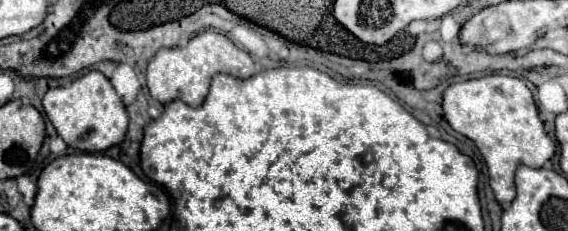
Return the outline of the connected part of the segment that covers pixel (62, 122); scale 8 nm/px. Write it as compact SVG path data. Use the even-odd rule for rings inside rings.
M89 71L87 75L75 79L69 87L49 89L43 97L43 109L53 127L57 129L59 137L69 147L79 151L105 151L121 143L127 133L127 109L115 93L111 81L99 71Z

